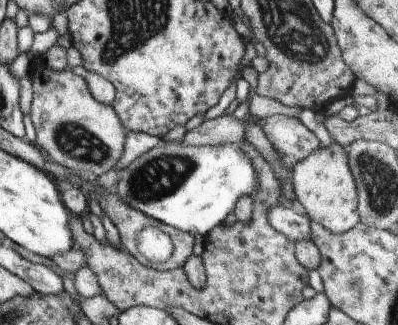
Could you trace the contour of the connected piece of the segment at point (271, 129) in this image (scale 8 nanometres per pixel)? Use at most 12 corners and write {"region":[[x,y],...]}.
{"region":[[293,114],[271,115],[261,130],[292,165],[319,148]]}

